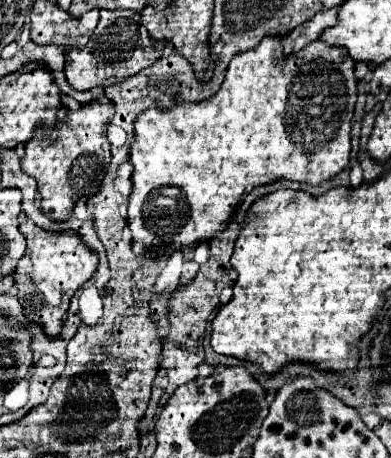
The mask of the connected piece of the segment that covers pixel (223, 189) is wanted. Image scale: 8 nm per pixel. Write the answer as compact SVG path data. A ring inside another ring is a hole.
M263 36L263 40L245 52L239 52L233 56L229 62L225 80L221 88L207 100L201 102L183 102L181 98L175 100L173 106L161 110L157 106L147 108L135 118L135 142L131 144L131 164L133 164L133 190L129 196L129 210L127 210L127 222L133 232L135 242L143 242L151 252L171 256L179 248L189 248L195 242L201 240L211 240L215 238L221 230L225 230L227 220L231 212L235 210L241 194L247 194L253 190L253 186L259 184L269 184L279 178L289 178L297 182L309 182L309 184L321 184L329 180L331 176L339 174L343 168L349 164L349 152L351 152L351 118L353 118L353 108L357 100L357 78L355 78L355 62L341 50L341 46L329 46L321 40L309 42L305 50L299 50L297 54L283 54L283 36Z

